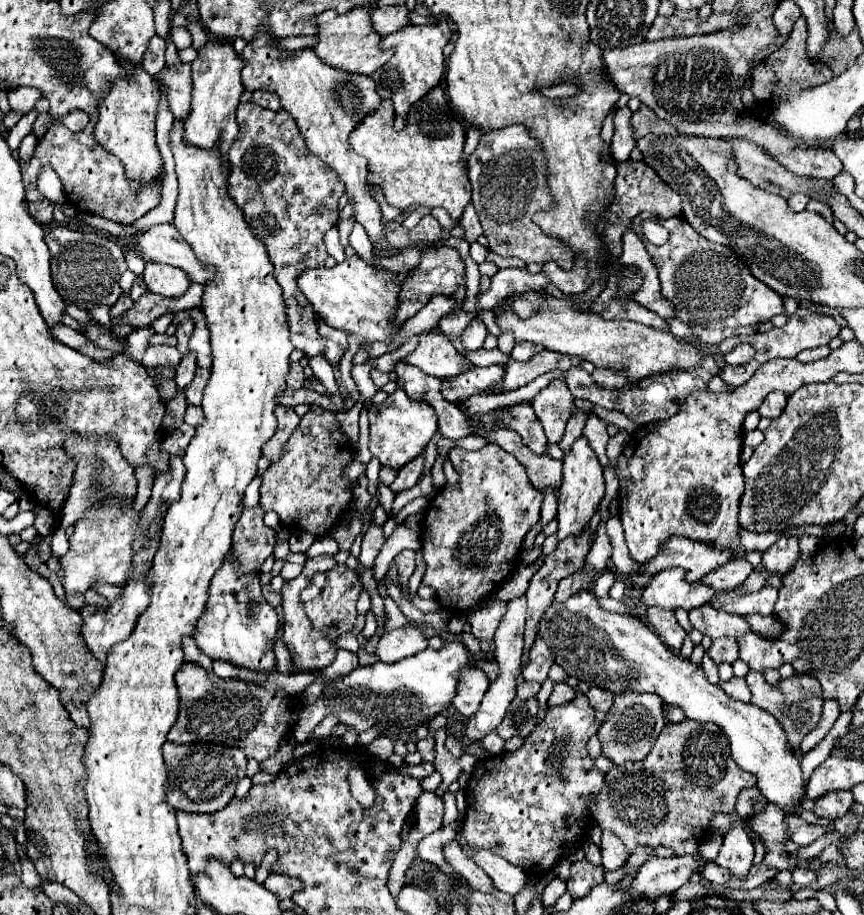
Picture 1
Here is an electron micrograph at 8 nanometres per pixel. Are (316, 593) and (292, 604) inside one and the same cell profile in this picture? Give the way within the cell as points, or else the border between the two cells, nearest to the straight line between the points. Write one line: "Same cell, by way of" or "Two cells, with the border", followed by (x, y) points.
Two cells, with the border (325, 633), (320, 631), (320, 629), (316, 629), (313, 626), (312, 620), (307, 616), (301, 592), (311, 583), (313, 574), (333, 569), (336, 565)

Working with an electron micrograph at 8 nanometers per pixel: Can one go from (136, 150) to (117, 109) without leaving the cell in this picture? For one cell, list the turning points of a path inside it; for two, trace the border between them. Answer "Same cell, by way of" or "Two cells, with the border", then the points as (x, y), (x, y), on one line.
Same cell, by way of (130, 130)

